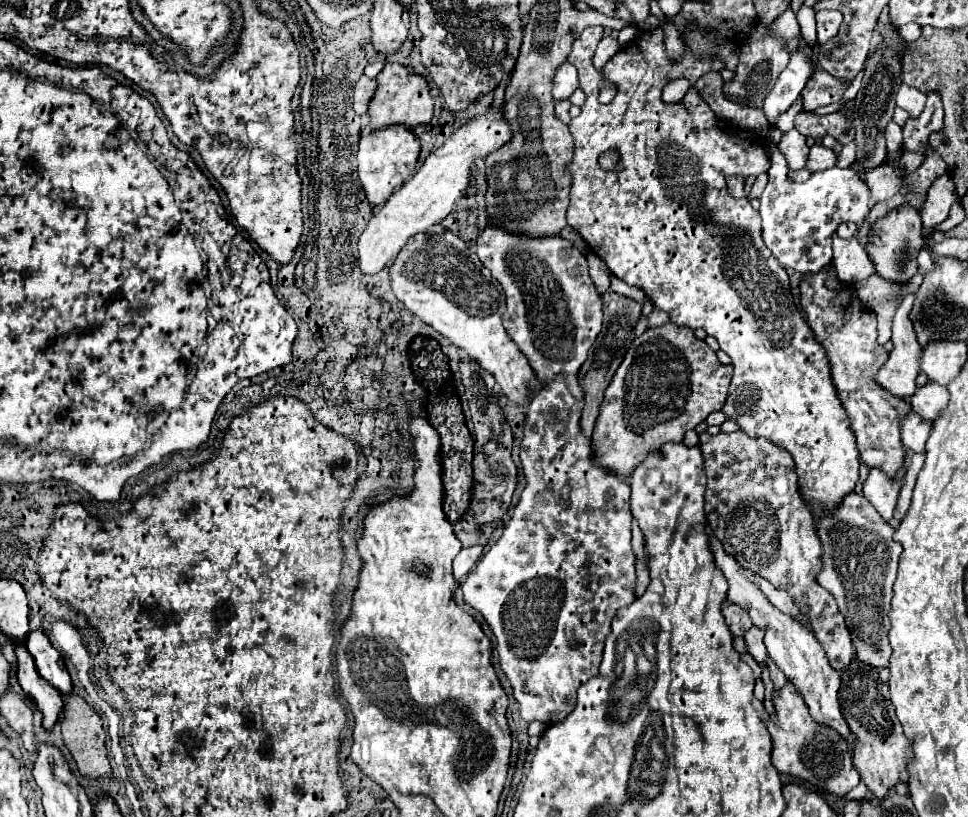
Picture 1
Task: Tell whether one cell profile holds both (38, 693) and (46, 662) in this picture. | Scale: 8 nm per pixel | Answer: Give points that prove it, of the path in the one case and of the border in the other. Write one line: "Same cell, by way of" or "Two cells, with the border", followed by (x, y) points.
Two cells, with the border (24, 644), (35, 660), (39, 675), (65, 697)

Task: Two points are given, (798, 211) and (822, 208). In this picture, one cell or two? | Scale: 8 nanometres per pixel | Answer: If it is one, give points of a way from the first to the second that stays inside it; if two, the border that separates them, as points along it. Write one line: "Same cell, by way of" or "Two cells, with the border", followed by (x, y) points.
Same cell, by way of (811, 216)

